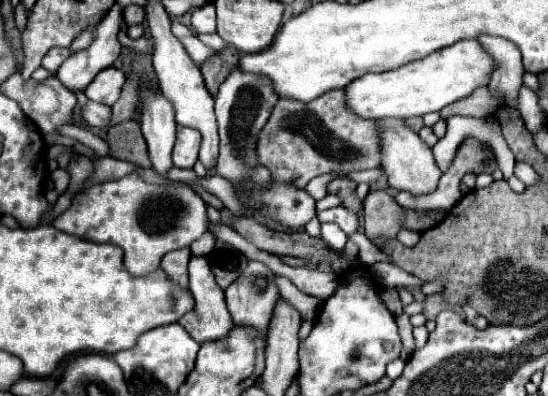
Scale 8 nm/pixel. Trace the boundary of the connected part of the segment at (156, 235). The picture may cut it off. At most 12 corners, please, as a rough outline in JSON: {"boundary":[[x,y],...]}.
{"boundary":[[184,183],[92,185],[52,225],[124,251],[132,275],[208,231]]}

